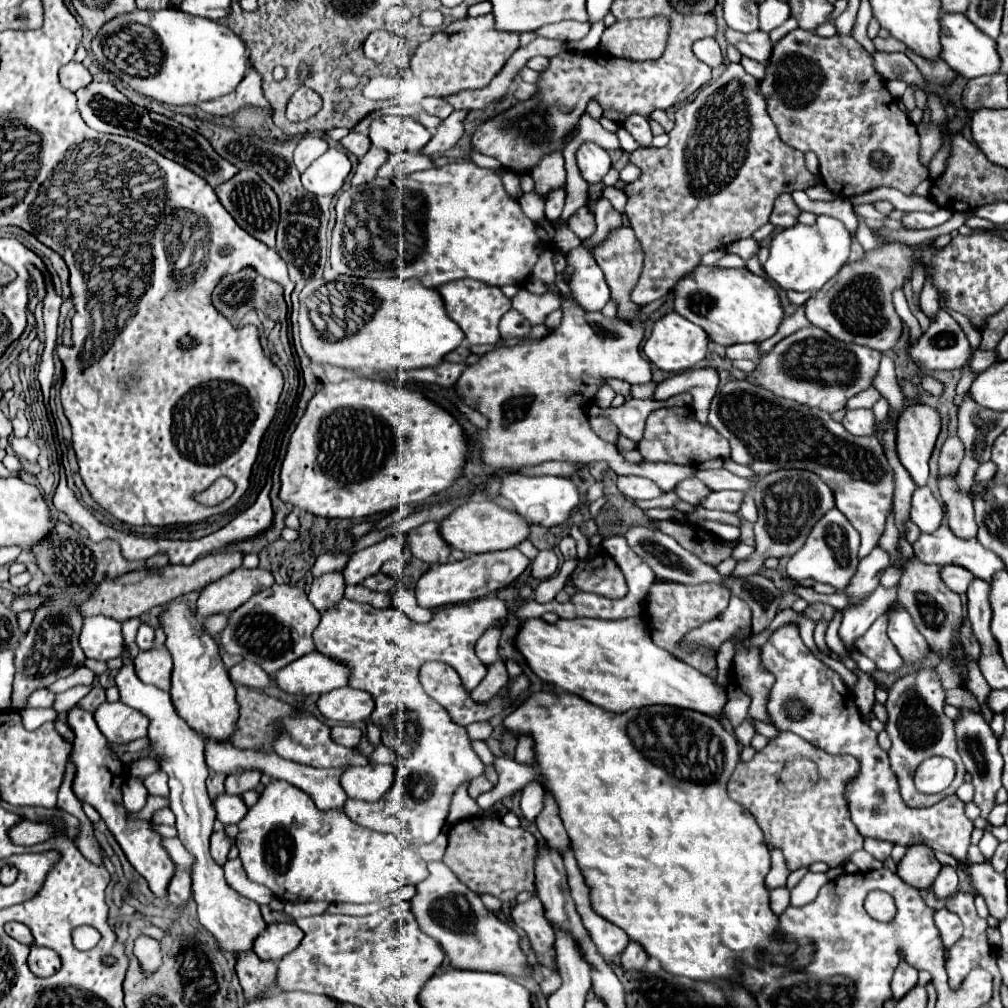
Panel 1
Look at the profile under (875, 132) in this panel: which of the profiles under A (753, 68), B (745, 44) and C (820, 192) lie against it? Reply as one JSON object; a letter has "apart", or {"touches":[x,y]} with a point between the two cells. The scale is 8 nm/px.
{"A":{"touches":[765,74]},"B":{"touches":[770,55]},"C":{"touches":[829,189]}}

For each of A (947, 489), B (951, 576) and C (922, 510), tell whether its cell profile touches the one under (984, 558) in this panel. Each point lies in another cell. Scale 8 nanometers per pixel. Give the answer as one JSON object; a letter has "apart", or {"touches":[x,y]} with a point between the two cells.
{"A":{"touches":[958,536]},"B":{"touches":[962,567]},"C":{"touches":[932,532]}}

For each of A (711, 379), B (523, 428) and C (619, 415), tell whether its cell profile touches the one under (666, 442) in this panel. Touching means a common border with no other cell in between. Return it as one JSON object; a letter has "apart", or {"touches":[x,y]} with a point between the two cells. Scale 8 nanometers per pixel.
{"A":{"touches":[695,416]},"B":{"touches":[672,463]},"C":{"touches":[646,420]}}

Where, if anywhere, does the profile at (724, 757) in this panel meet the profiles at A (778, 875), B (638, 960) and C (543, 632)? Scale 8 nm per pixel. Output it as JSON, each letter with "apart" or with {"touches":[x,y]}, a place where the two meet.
{"A":{"touches":[768,870]},"B":{"touches":[641,946]},"C":{"touches":[634,708]}}

